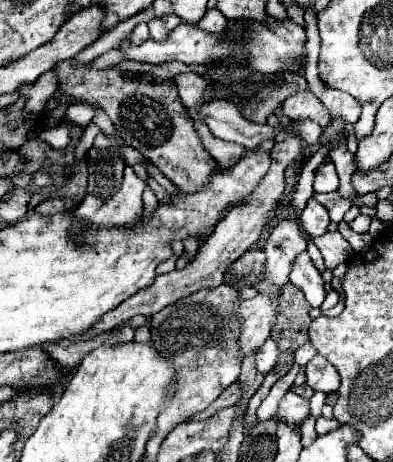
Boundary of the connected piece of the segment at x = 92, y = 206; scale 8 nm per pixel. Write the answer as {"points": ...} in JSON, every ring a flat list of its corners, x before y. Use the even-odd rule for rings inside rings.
{"points":[[125,167,123,183,111,201,99,205,95,195,87,195,75,209,75,215,81,223,93,223,93,227,131,227,143,213,143,191,145,183,135,175,133,167]]}

